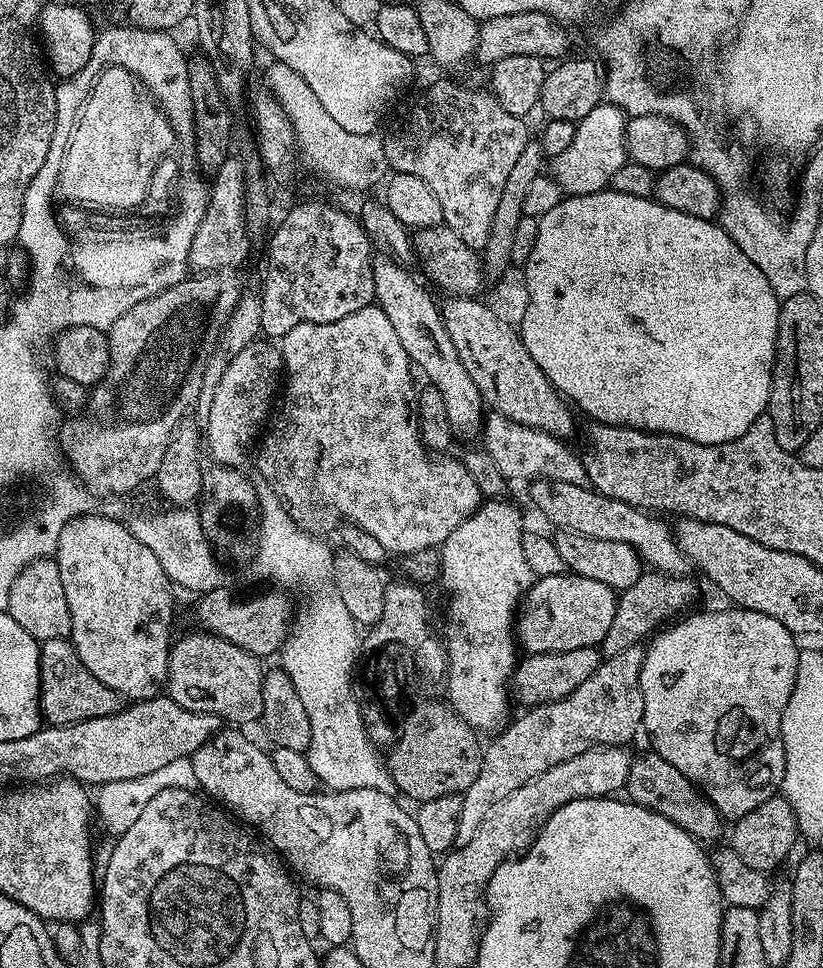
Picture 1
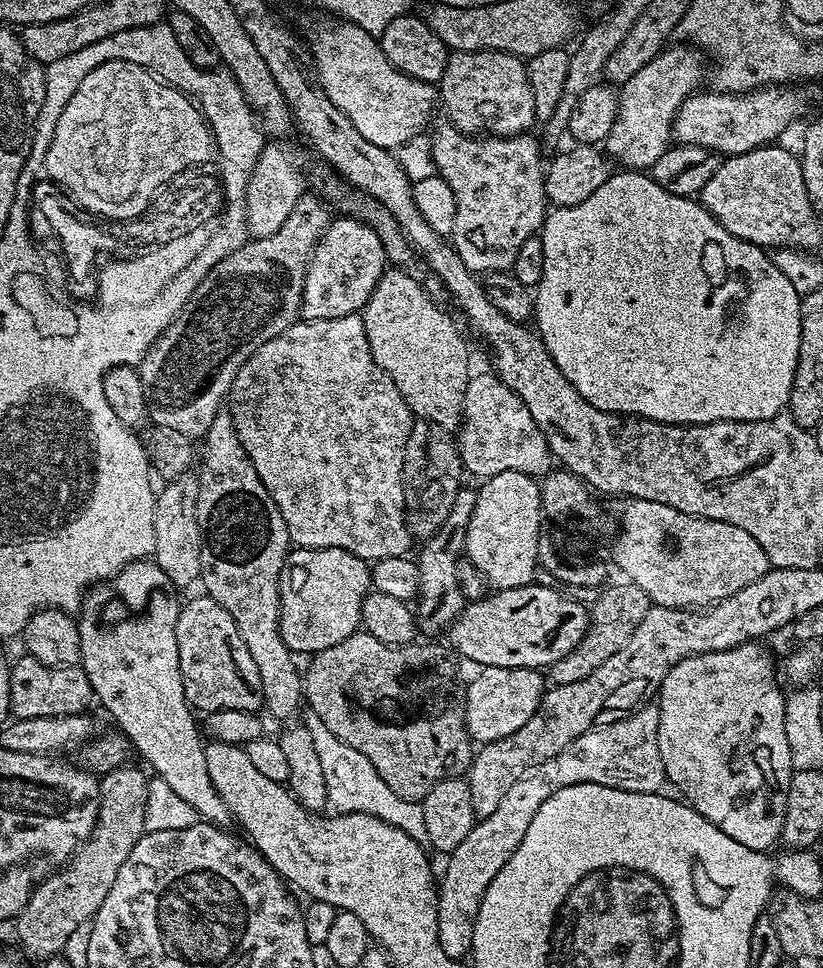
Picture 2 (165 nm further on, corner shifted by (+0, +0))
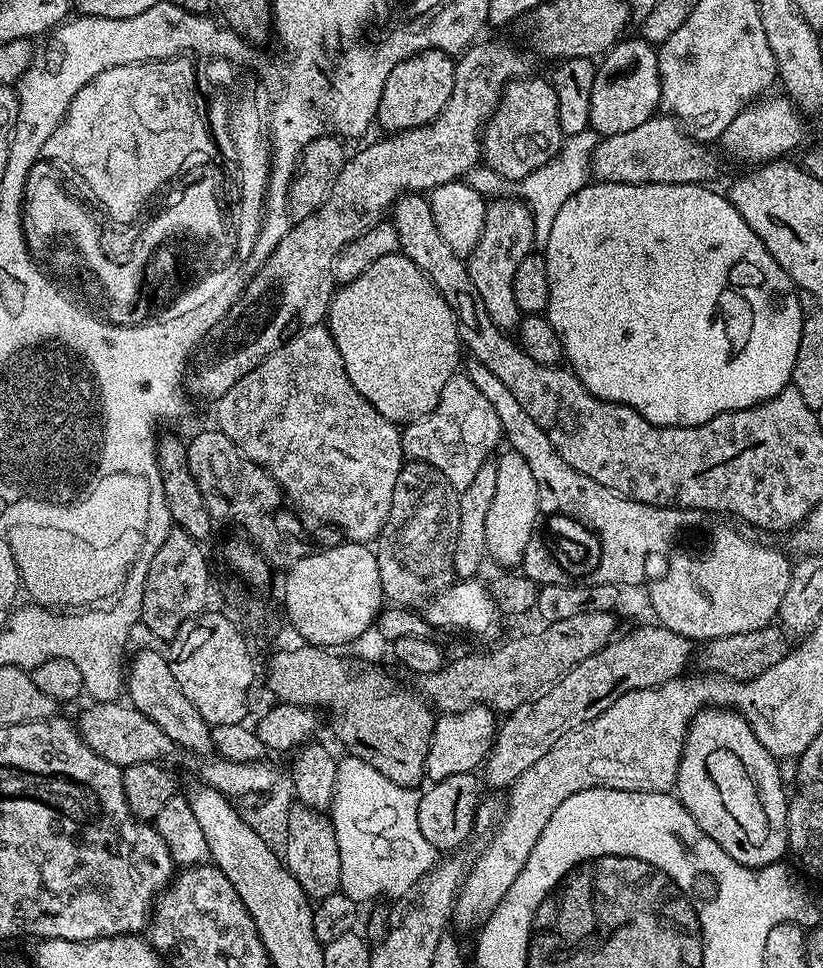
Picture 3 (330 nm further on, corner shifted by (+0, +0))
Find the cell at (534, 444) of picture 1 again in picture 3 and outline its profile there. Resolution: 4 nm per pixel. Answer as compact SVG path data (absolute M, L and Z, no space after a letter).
M457 374L442 386L438 406L434 406L430 414L419 416L407 425L398 444L408 460L425 460L430 466L442 470L456 491L461 492L470 486L479 467L489 463L490 457L501 447L502 429L498 414L494 414L494 406L486 402L482 390L470 382L468 375Z

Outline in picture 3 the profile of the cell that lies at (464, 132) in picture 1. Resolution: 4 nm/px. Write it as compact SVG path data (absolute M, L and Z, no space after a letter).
M519 198L512 200L496 200L488 204L486 222L482 226L482 238L478 246L466 257L470 282L474 282L474 290L478 290L478 298L486 306L486 314L490 314L490 322L511 333L519 329L521 310L518 302L514 302L514 274L518 270L518 262L533 251L534 218L528 205Z

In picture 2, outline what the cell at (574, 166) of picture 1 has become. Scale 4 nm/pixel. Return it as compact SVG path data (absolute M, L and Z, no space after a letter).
M690 46L680 47L684 48L669 47L661 52L646 66L642 66L642 70L638 70L638 74L634 74L634 78L627 80L619 89L620 109L602 148L615 163L616 160L620 163L621 169L648 170L654 162L658 162L658 158L662 158L664 151L673 143L672 123L678 110L686 102L688 96L693 95L701 87L700 82L704 78L704 64L706 65L705 59Z

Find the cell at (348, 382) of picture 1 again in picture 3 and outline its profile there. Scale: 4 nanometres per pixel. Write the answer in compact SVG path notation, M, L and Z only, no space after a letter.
M319 323L309 328L300 329L296 335L286 340L284 347L274 350L261 364L254 366L254 370L250 370L250 374L246 374L238 382L234 382L234 386L230 386L230 390L226 390L226 394L220 400L215 401L214 408L216 408L216 420L220 423L217 424L219 431L224 432L226 438L230 438L230 442L234 442L234 446L238 446L238 450L242 454L246 454L246 458L258 462L258 466L265 468L276 479L280 491L284 493L287 503L293 509L299 510L305 517L313 516L314 519L321 520L324 524L333 524L344 535L341 537L348 542L368 544L375 541L376 537L380 535L384 529L386 518L390 514L390 502L394 494L394 482L398 471L398 463L396 464L398 428L391 420L378 414L376 407L370 402L366 402L366 398L362 398L362 394L358 394L358 390L354 390L344 369L342 358L338 354L338 346L327 326Z

